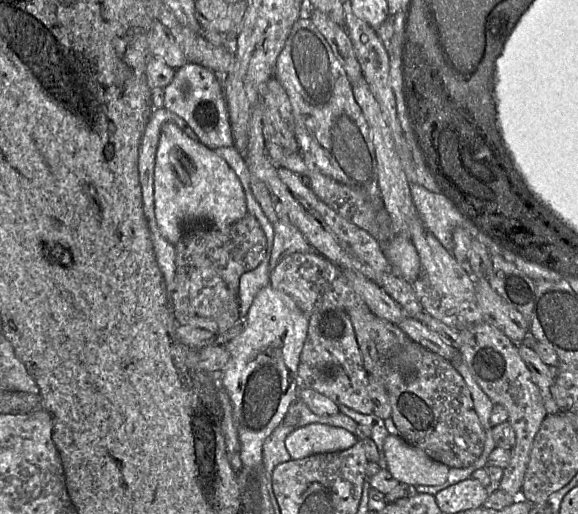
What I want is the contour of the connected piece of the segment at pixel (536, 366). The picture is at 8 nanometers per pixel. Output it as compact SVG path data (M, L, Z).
M522 342L518 344L521 359L531 373L533 382L538 386L542 401L548 415L558 414L561 410L551 395L551 386L554 382L549 366L546 365L531 345Z

